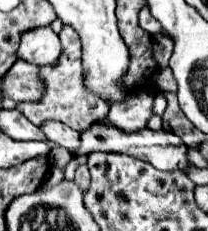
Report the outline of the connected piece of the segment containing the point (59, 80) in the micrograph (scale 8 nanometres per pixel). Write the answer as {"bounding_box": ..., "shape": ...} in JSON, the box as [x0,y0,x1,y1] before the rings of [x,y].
{"bounding_box":[17,27,109,131],"shape":[[[65,27],[59,33],[59,39],[61,39],[61,45],[63,45],[63,53],[61,53],[59,63],[53,65],[53,67],[41,67],[41,77],[45,79],[45,85],[47,85],[43,101],[39,101],[39,103],[19,103],[17,109],[27,119],[31,119],[31,123],[37,125],[37,127],[41,127],[45,121],[61,121],[61,123],[69,125],[75,131],[85,131],[95,121],[103,119],[109,113],[109,103],[105,103],[99,95],[93,95],[85,87],[79,35],[73,29]]]}

